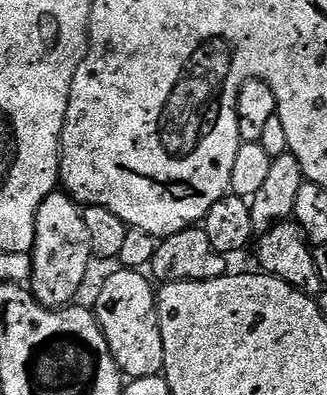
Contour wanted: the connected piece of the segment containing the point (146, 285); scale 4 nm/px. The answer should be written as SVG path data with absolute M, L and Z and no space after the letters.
M123 267L117 270L117 273L112 273L105 279L104 286L96 297L96 322L102 327L102 335L106 335L106 343L125 378L135 379L163 374L164 352L160 315L156 312L157 290L143 272Z

